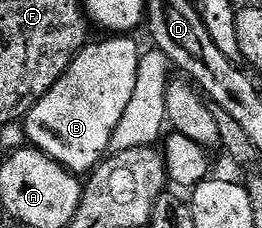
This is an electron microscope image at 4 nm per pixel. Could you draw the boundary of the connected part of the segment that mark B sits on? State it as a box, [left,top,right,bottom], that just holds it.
[25,34,141,174]

